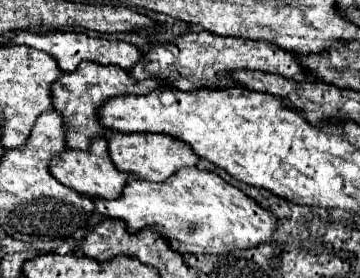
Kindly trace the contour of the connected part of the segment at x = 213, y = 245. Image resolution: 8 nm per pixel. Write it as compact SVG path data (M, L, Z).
M184 168L178 170L176 174L172 174L172 178L164 180L164 182L148 182L148 180L130 180L122 192L120 198L116 200L94 200L96 202L96 212L110 216L110 218L120 218L126 222L126 226L132 232L142 230L144 226L152 226L158 228L158 232L170 242L170 246L174 250L178 250L180 254L226 254L230 250L236 248L254 248L260 244L266 244L272 240L272 234L278 230L278 218L264 210L262 206L258 206L258 202L254 202L250 196L242 194L238 188L230 186L228 182L224 182L216 172L206 172L206 170L198 170L198 168Z

